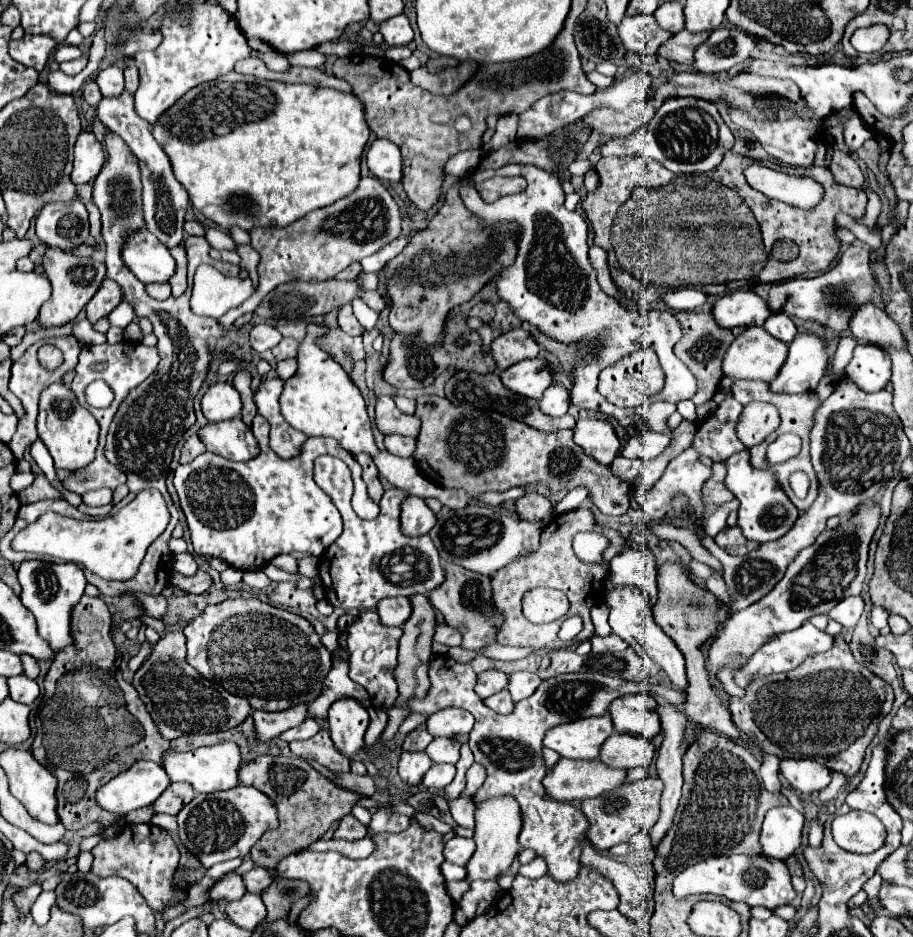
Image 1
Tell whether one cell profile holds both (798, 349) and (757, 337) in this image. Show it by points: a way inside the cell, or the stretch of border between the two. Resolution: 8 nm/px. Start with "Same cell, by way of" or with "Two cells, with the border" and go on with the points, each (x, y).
Two cells, with the border (768, 383), (772, 382), (777, 377), (777, 374), (779, 373), (781, 366), (783, 366), (783, 364), (785, 363), (788, 354), (788, 345)

